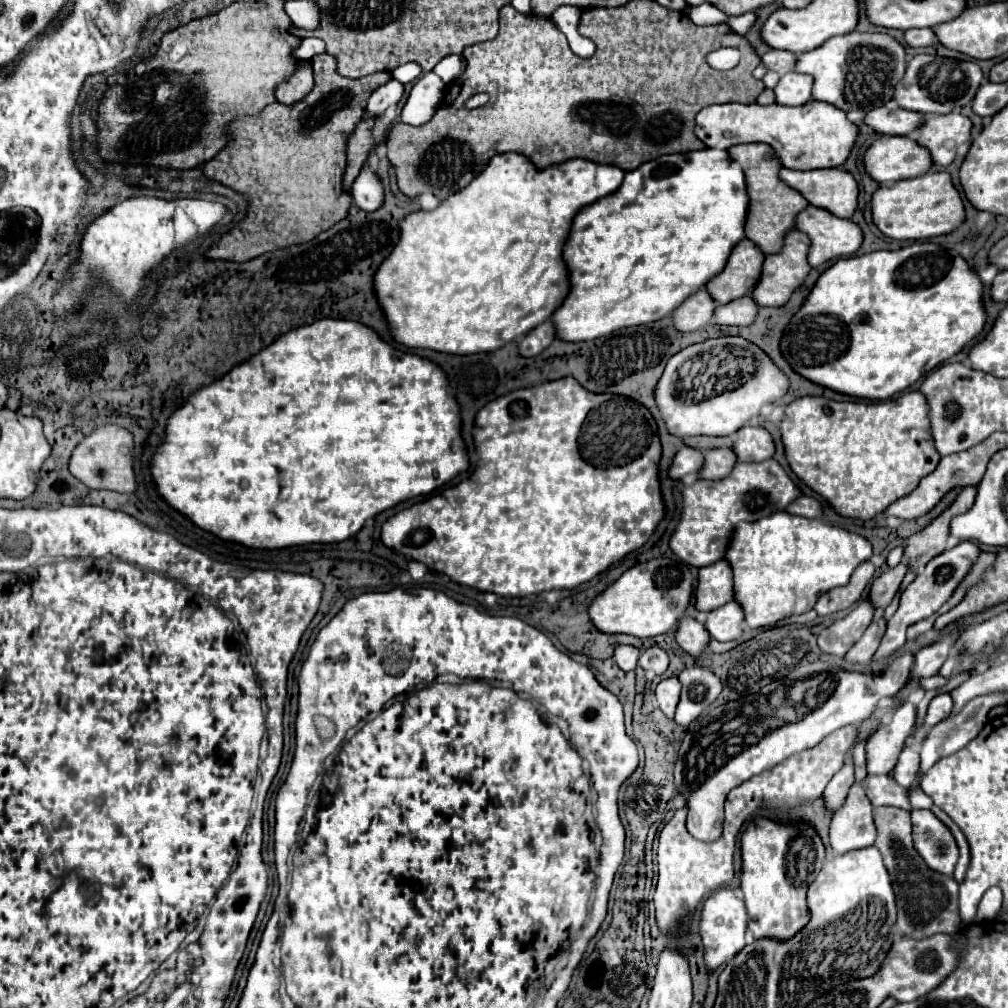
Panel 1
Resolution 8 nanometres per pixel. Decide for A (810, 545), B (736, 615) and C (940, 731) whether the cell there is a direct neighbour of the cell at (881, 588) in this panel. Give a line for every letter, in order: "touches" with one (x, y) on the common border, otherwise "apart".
A: apart
B: apart
C: apart

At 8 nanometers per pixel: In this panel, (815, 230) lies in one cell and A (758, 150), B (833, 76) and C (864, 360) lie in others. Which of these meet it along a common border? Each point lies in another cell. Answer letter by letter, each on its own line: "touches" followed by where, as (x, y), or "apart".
A: touches (799, 213)
B: apart
C: touches (846, 256)

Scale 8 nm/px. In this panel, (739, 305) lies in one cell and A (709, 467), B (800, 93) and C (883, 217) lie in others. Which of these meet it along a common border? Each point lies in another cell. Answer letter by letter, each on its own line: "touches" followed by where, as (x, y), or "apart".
A: apart
B: apart
C: apart

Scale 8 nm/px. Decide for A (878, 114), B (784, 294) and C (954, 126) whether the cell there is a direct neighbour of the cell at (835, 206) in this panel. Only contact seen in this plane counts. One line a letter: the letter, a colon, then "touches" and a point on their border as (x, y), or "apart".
A: apart
B: apart
C: apart

